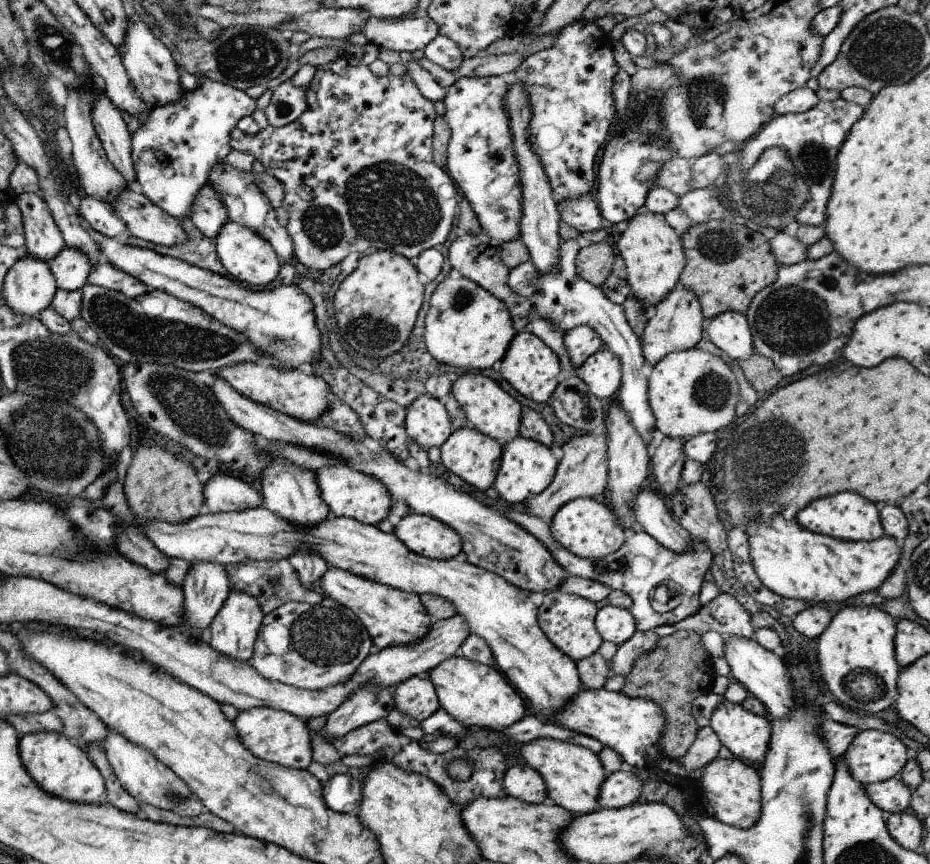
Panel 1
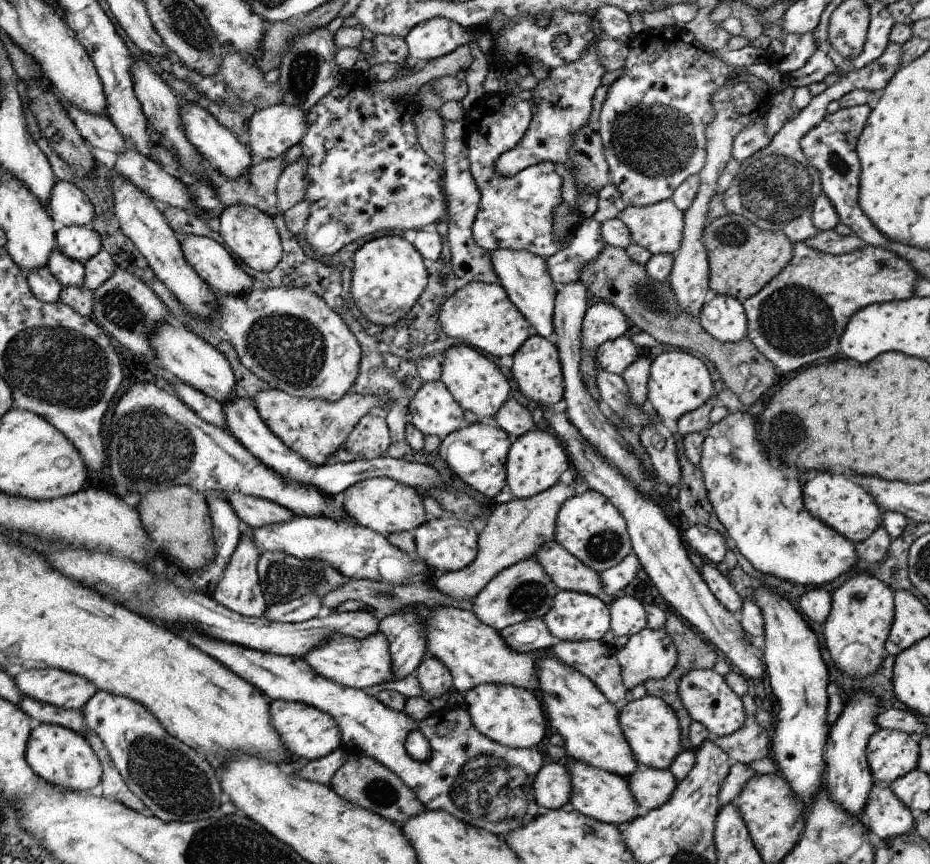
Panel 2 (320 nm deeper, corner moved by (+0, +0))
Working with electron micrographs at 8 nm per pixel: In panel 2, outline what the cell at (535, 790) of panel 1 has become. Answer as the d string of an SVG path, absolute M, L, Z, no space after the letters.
M559 763L543 766L534 778L535 801L543 810L569 807L571 772Z

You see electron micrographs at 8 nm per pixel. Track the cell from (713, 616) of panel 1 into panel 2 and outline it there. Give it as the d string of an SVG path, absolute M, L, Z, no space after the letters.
M702 564L702 568L698 570L702 580L706 582L710 592L715 595L718 602L729 612L740 616L744 602L736 592L732 582L725 578L714 566L710 566L710 564Z

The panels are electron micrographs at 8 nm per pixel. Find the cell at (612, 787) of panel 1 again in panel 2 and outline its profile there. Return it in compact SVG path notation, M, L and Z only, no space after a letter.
M640 764L628 780L638 806L650 811L670 800L678 782L669 768L655 769Z

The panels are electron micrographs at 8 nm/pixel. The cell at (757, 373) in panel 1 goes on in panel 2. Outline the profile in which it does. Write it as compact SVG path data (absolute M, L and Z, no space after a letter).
M604 246L598 258L594 262L588 262L580 270L578 281L585 284L590 294L594 294L596 298L602 298L616 306L630 321L633 330L648 333L662 344L691 350L697 356L710 361L724 384L738 396L744 409L752 406L778 379L778 370L747 336L738 339L737 343L731 343L719 341L708 334L699 317L693 317L688 311L681 309L670 288L670 282L652 280L646 274L645 266L636 264L624 248Z

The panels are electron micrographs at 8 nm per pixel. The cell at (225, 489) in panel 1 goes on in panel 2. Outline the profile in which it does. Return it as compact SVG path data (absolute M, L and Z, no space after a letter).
M232 493L227 498L241 518L242 524L251 528L288 522L295 516L286 507L260 497Z

